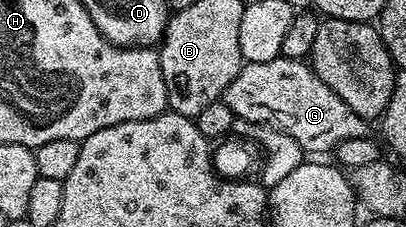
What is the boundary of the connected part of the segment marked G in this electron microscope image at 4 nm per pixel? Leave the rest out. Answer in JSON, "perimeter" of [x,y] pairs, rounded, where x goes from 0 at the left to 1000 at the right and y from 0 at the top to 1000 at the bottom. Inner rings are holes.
{"perimeter":[[[695,247],[650,273],[611,273],[589,330],[564,370],[547,445],[574,476],[581,520],[623,546],[653,546],[682,564],[682,581],[712,581],[732,634],[766,687],[805,687],[850,617],[906,604],[906,524],[892,520],[788,352],[754,269]]]}

